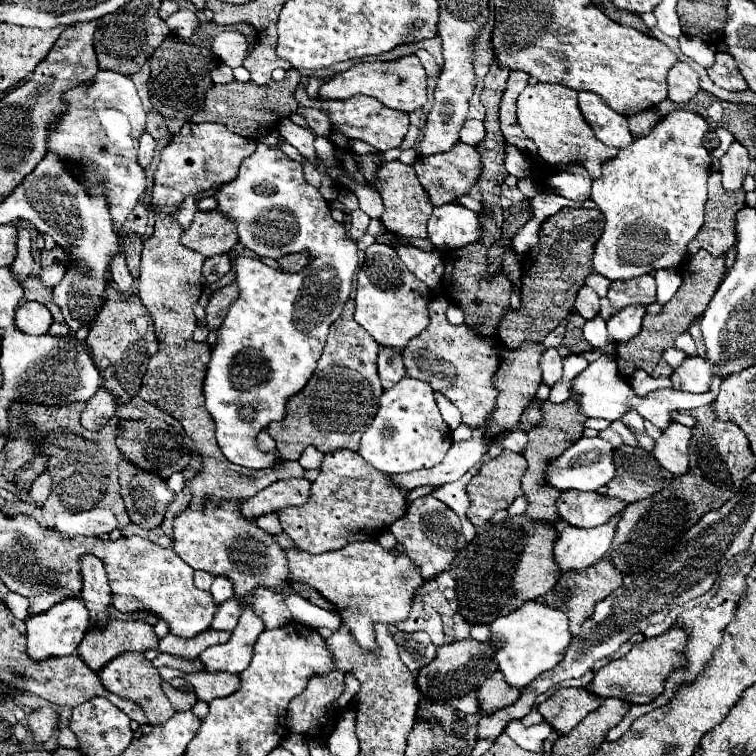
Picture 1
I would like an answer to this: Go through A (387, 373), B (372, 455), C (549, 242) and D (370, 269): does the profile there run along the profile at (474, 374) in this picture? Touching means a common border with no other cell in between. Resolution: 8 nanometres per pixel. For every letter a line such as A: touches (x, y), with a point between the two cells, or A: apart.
A: touches (404, 362)
B: touches (423, 381)
C: touches (500, 339)
D: touches (428, 323)

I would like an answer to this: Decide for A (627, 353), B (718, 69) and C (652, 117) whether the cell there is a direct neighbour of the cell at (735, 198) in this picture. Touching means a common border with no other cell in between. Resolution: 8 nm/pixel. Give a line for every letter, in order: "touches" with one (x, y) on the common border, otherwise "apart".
A: touches (709, 253)
B: apart
C: apart

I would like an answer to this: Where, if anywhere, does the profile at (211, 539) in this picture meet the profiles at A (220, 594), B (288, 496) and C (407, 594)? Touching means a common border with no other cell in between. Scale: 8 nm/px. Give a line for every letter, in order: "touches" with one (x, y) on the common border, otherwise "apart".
A: touches (227, 581)
B: touches (245, 515)
C: touches (288, 567)

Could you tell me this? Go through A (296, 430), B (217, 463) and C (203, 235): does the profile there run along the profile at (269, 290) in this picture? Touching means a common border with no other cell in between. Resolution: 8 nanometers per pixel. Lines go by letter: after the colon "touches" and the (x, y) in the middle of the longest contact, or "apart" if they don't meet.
A: touches (312, 373)
B: touches (215, 427)
C: touches (229, 221)

